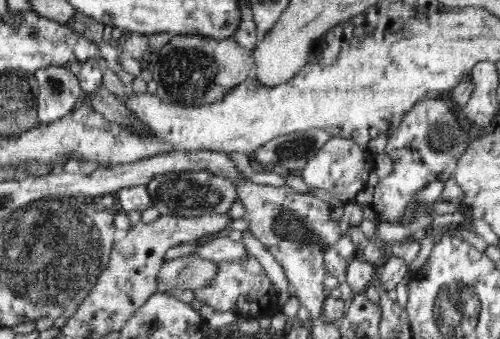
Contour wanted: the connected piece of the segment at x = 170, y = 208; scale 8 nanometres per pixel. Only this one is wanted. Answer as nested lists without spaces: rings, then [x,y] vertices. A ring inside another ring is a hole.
[[[168,172],[154,176],[147,183],[152,204],[161,215],[198,217],[206,213],[226,213],[236,201],[234,184],[222,176],[208,172]]]

